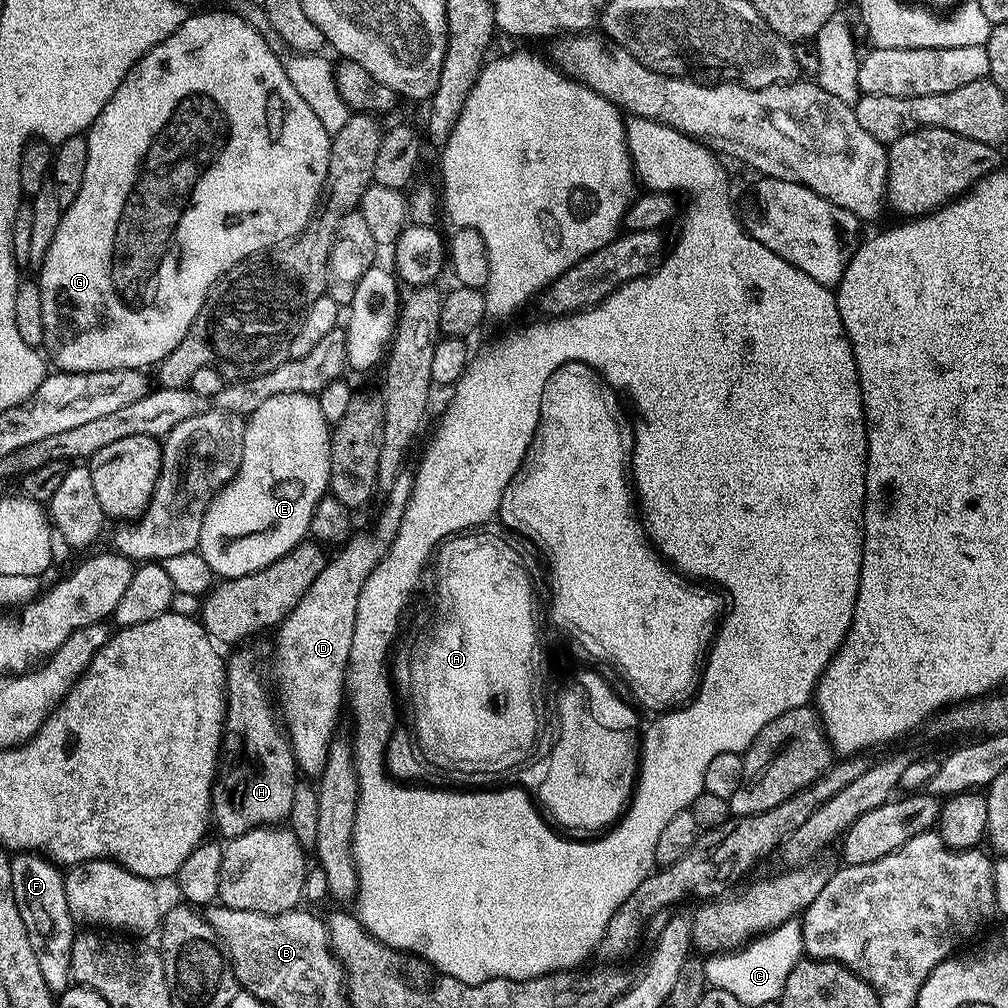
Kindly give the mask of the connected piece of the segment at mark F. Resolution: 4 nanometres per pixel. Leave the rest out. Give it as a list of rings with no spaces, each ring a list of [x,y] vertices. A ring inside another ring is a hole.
[[[16,852],[11,862],[14,902],[18,902],[18,914],[22,914],[22,922],[26,922],[26,934],[30,934],[30,946],[34,946],[34,958],[38,958],[42,979],[53,994],[65,992],[73,983],[70,950],[77,934],[70,906],[66,906],[65,873],[51,859],[34,852]]]

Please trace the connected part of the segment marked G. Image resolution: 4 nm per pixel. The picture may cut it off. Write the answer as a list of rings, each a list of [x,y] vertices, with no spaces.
[[[228,10],[228,12],[200,12],[197,16],[196,13],[189,14],[182,22],[182,26],[178,26],[178,30],[174,34],[170,34],[170,38],[166,38],[166,42],[158,42],[158,46],[154,46],[154,50],[146,53],[132,67],[130,74],[126,74],[126,78],[122,78],[122,86],[118,86],[118,90],[114,90],[114,98],[110,98],[110,102],[106,102],[100,119],[94,121],[86,135],[88,137],[88,157],[86,158],[86,175],[82,177],[82,190],[78,190],[78,198],[74,198],[72,205],[63,209],[58,222],[58,232],[54,234],[54,242],[50,242],[44,260],[38,265],[38,272],[40,272],[38,283],[42,294],[43,347],[48,348],[49,353],[47,352],[47,355],[50,360],[50,355],[52,355],[52,360],[56,363],[55,367],[65,372],[109,372],[115,368],[148,370],[151,369],[151,364],[153,367],[159,365],[161,360],[165,360],[178,346],[178,342],[182,342],[182,338],[186,338],[186,330],[190,330],[194,318],[198,318],[198,310],[202,310],[209,292],[216,287],[218,281],[231,268],[238,266],[238,262],[255,256],[257,252],[266,252],[269,248],[275,248],[278,244],[293,240],[308,225],[312,217],[312,211],[315,210],[317,202],[320,201],[320,193],[324,190],[326,174],[330,166],[330,146],[332,145],[332,136],[322,126],[321,119],[314,114],[313,110],[310,110],[310,106],[306,104],[305,99],[294,90],[294,85],[290,82],[290,78],[287,77],[284,69],[283,59],[271,52],[270,47],[266,46],[266,42],[263,41],[262,34],[258,34],[258,30],[254,30],[254,26],[250,26],[232,10]]]

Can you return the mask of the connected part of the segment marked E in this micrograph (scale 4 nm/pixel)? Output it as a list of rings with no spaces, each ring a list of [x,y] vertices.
[[[310,392],[274,394],[274,398],[266,398],[247,417],[242,462],[232,481],[212,497],[202,518],[198,554],[206,562],[209,573],[217,572],[217,577],[225,580],[254,574],[301,544],[309,535],[318,502],[330,488],[331,441],[330,423],[323,416],[317,397]]]

